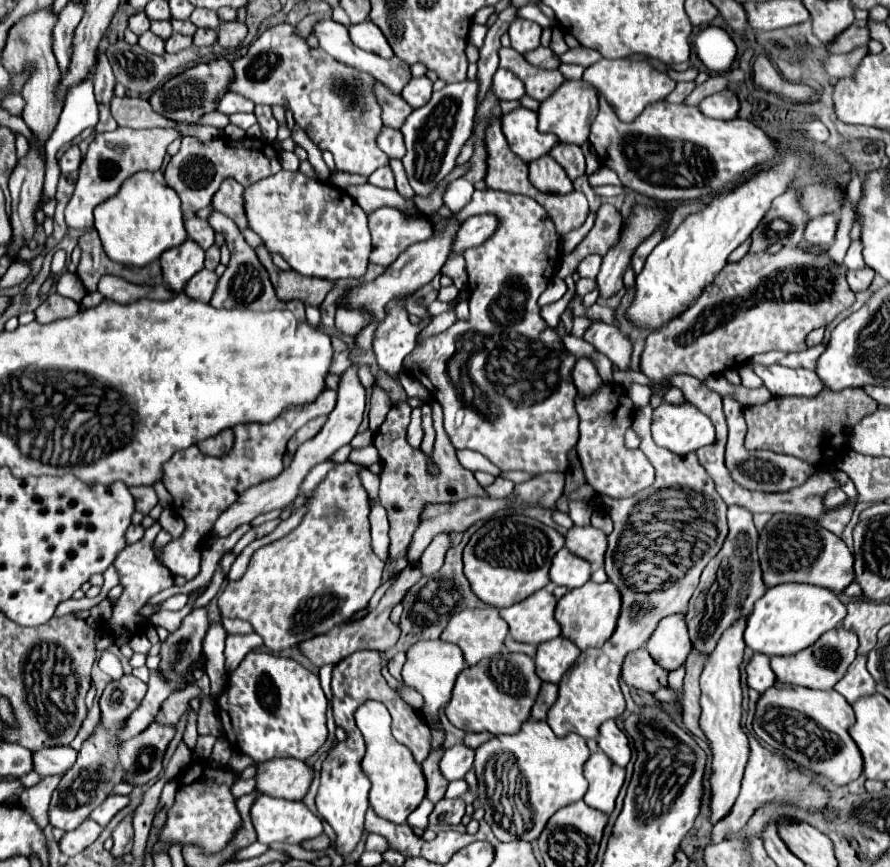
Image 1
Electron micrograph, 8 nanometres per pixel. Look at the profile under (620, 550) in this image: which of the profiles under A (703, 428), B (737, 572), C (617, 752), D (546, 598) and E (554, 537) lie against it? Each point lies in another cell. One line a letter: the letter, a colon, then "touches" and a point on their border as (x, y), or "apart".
A: touches (662, 446)
B: touches (710, 559)
C: touches (601, 725)
D: apart
E: apart

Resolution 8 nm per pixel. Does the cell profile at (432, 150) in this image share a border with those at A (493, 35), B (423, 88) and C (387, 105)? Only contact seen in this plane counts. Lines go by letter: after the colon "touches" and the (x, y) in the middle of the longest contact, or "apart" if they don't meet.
A: touches (479, 89)
B: touches (425, 103)
C: touches (406, 118)

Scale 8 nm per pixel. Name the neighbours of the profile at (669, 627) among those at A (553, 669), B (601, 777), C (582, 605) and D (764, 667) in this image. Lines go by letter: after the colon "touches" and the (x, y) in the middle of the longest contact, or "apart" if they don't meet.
A: apart
B: apart
C: apart
D: apart

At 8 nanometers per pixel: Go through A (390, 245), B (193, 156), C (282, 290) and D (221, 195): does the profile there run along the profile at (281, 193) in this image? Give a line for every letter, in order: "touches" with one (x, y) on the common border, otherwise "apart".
A: touches (370, 238)
B: touches (262, 178)
C: touches (310, 276)
D: touches (244, 208)

